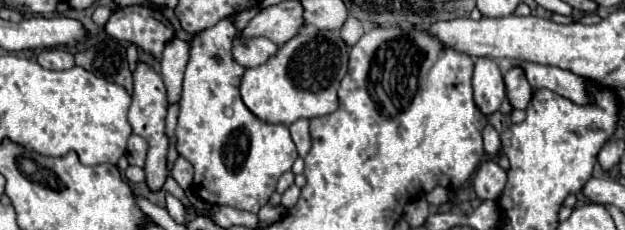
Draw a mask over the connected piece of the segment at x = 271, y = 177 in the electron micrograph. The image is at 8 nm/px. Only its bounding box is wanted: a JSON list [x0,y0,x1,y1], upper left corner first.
[176,17,298,213]

